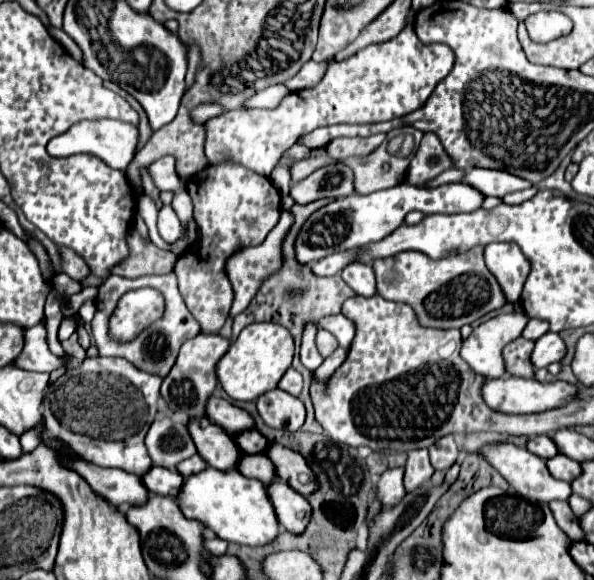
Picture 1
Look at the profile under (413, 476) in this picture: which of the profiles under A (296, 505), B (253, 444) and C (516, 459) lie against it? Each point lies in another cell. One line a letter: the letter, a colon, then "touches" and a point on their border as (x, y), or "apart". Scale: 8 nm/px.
A: apart
B: apart
C: apart

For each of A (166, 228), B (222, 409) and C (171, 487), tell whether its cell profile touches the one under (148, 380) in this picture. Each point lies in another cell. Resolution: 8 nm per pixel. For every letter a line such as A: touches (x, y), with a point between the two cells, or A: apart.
A: apart
B: apart
C: touches (148, 470)

